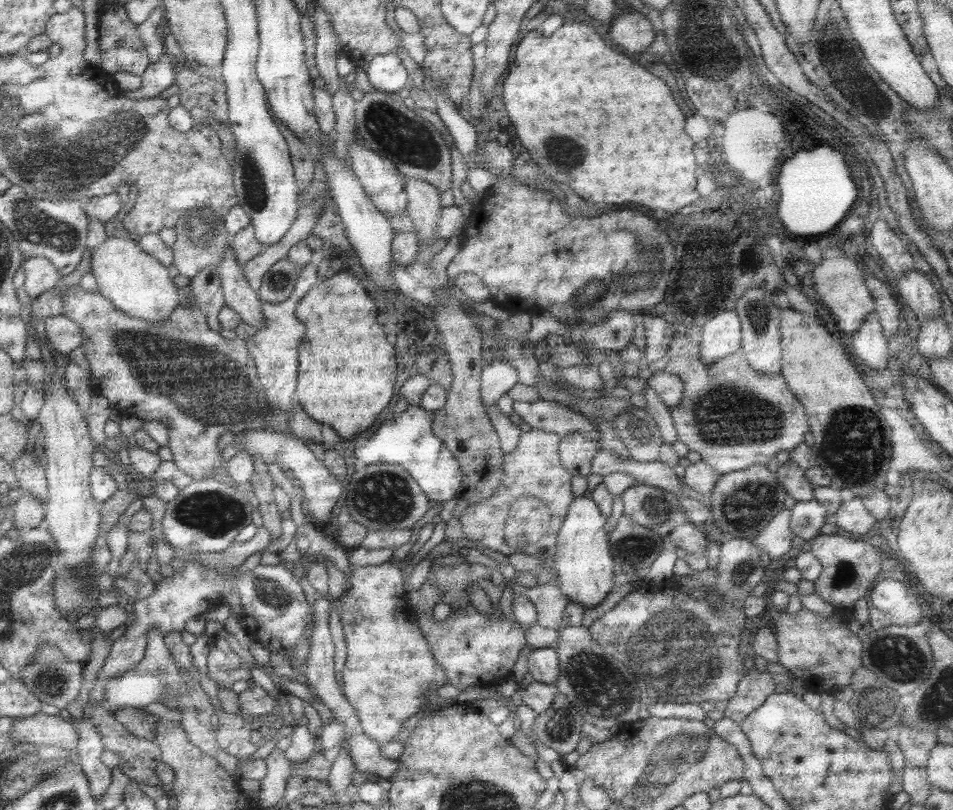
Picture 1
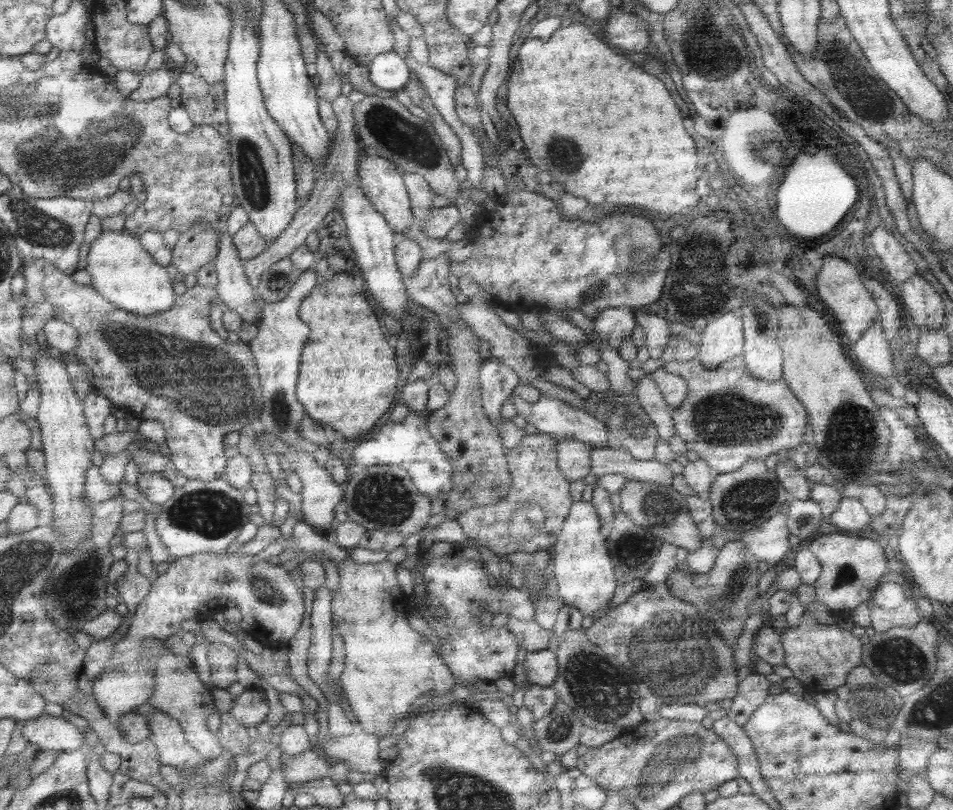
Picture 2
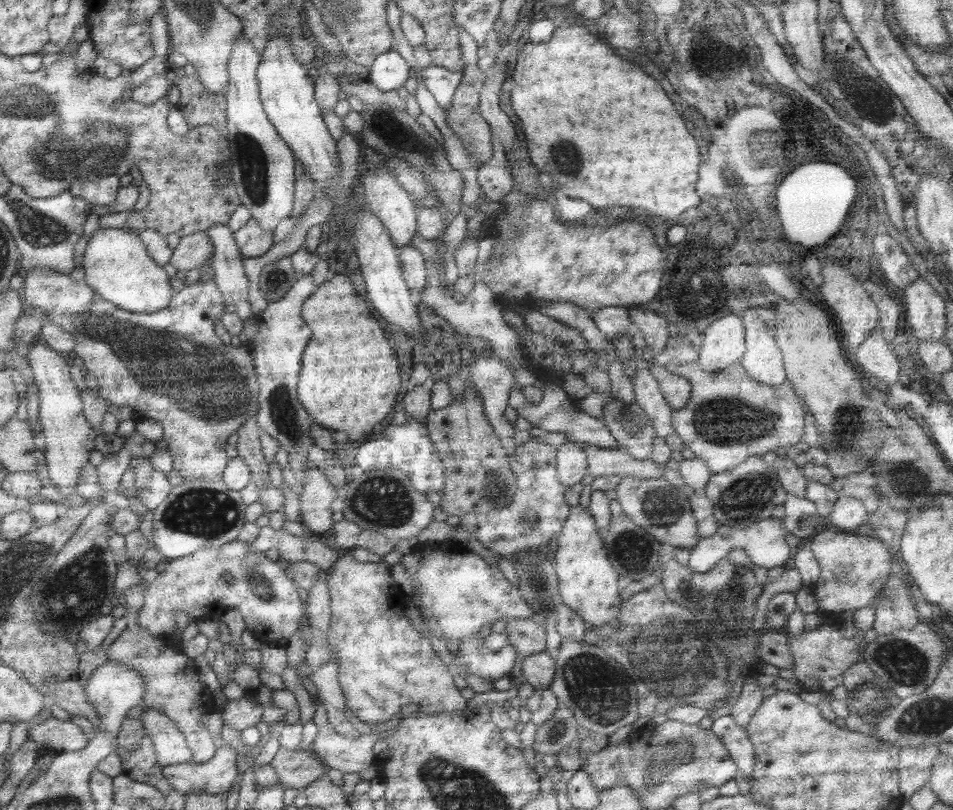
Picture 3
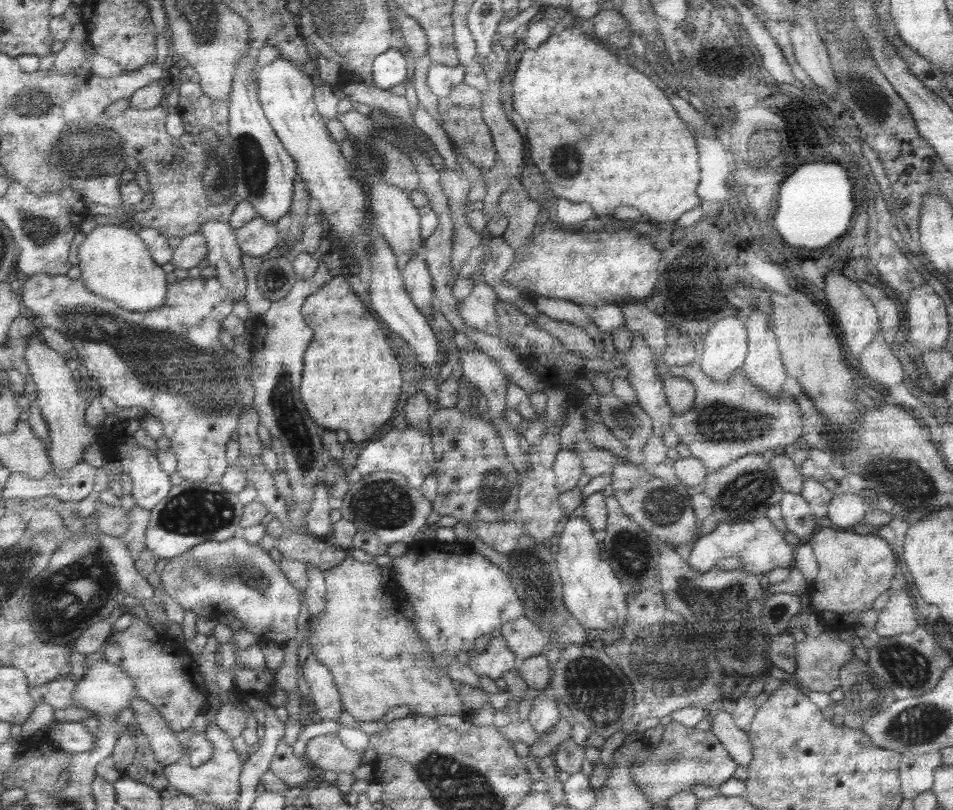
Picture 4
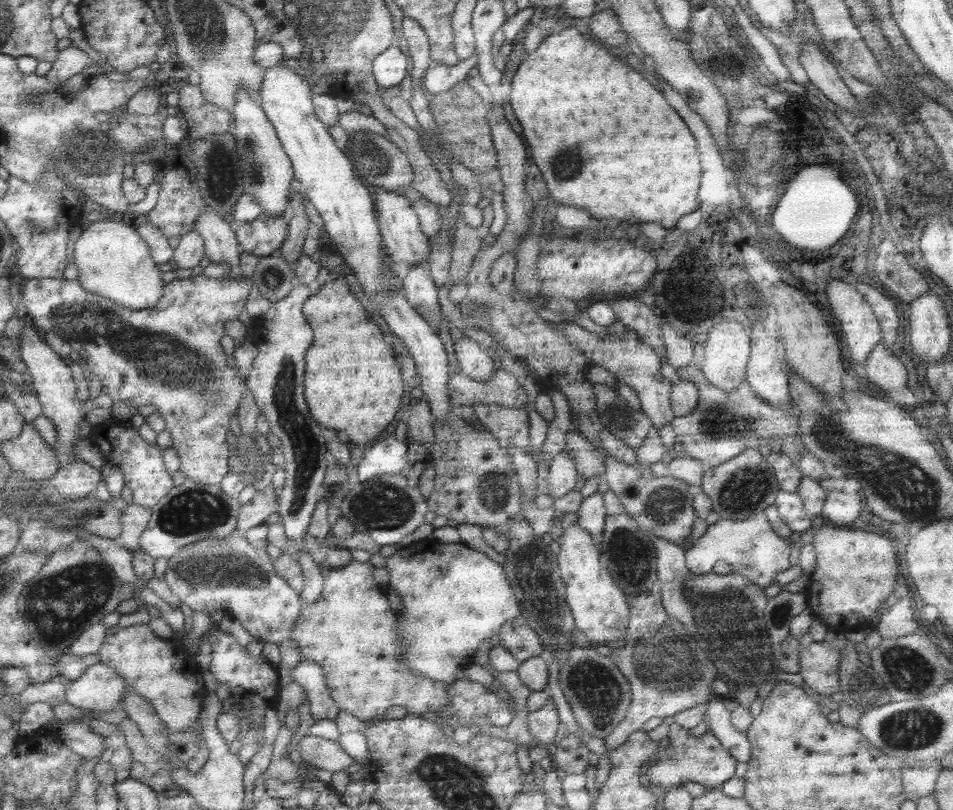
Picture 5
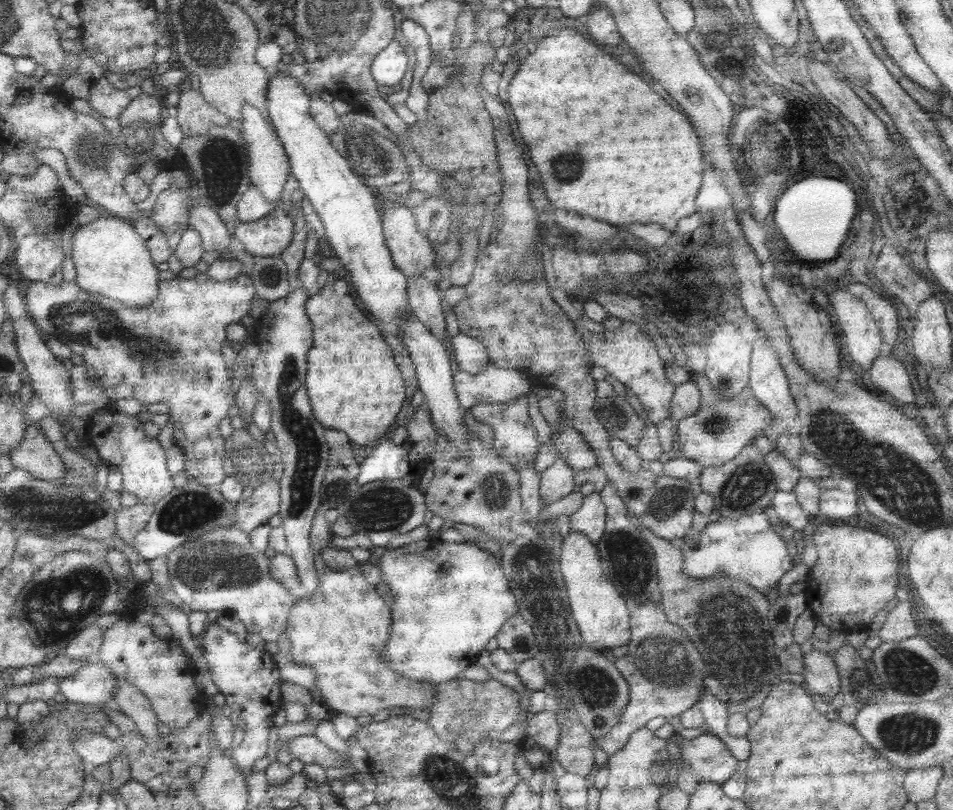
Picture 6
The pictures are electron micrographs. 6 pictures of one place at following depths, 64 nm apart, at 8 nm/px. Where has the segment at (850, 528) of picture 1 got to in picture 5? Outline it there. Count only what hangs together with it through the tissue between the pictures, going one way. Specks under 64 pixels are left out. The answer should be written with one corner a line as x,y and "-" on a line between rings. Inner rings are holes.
845,478
843,492
827,492
823,514
835,526
851,526
861,516
861,484
855,478

